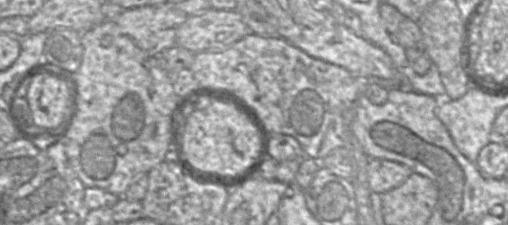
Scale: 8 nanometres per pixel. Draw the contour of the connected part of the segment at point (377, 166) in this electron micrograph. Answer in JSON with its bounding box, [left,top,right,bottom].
[367,159,411,194]

